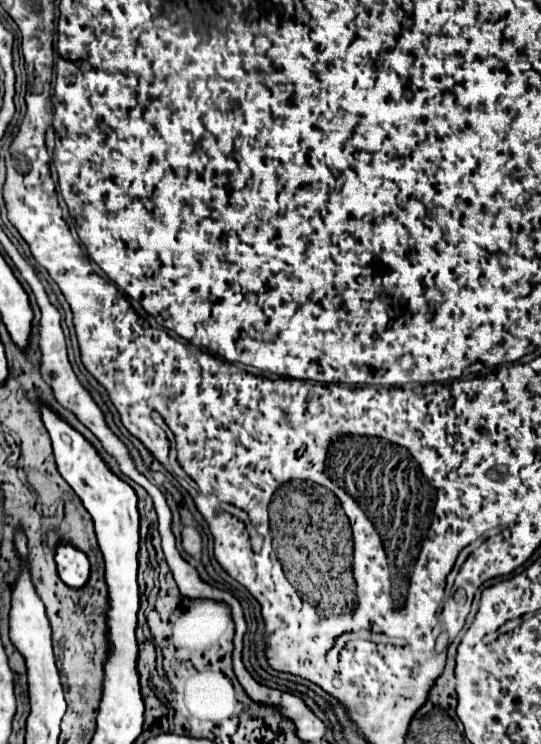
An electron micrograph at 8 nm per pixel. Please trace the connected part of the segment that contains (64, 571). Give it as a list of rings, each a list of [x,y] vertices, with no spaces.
[[[61,543],[55,549],[55,563],[59,577],[69,587],[83,587],[89,577],[89,559],[83,551],[69,543]]]

